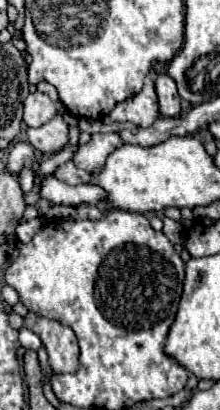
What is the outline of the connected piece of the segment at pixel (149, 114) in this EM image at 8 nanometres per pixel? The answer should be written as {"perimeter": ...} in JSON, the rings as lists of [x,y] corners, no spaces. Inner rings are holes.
{"perimeter":[[[148,73],[144,89],[140,93],[136,93],[134,97],[118,103],[106,117],[104,123],[114,123],[114,121],[130,121],[138,127],[150,127],[158,117],[158,97],[156,97],[156,89],[154,89],[154,81],[156,81],[156,73]]]}

